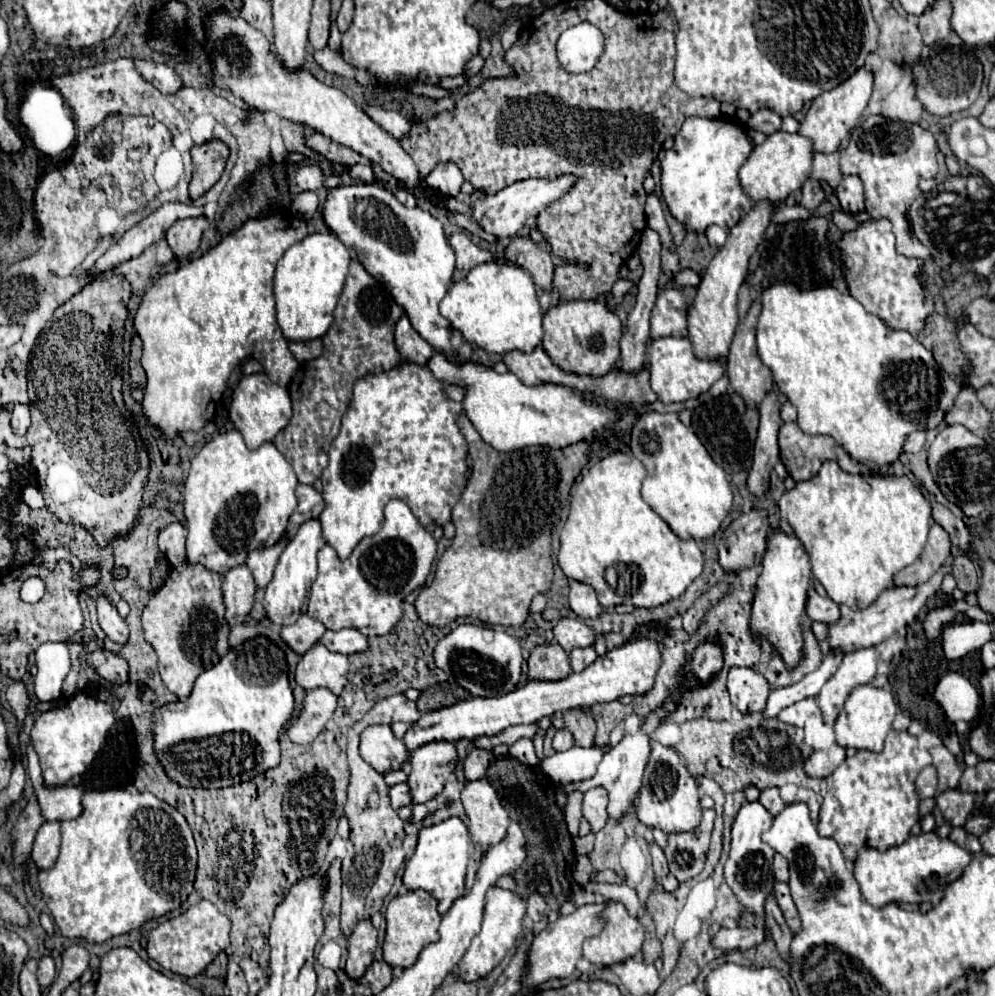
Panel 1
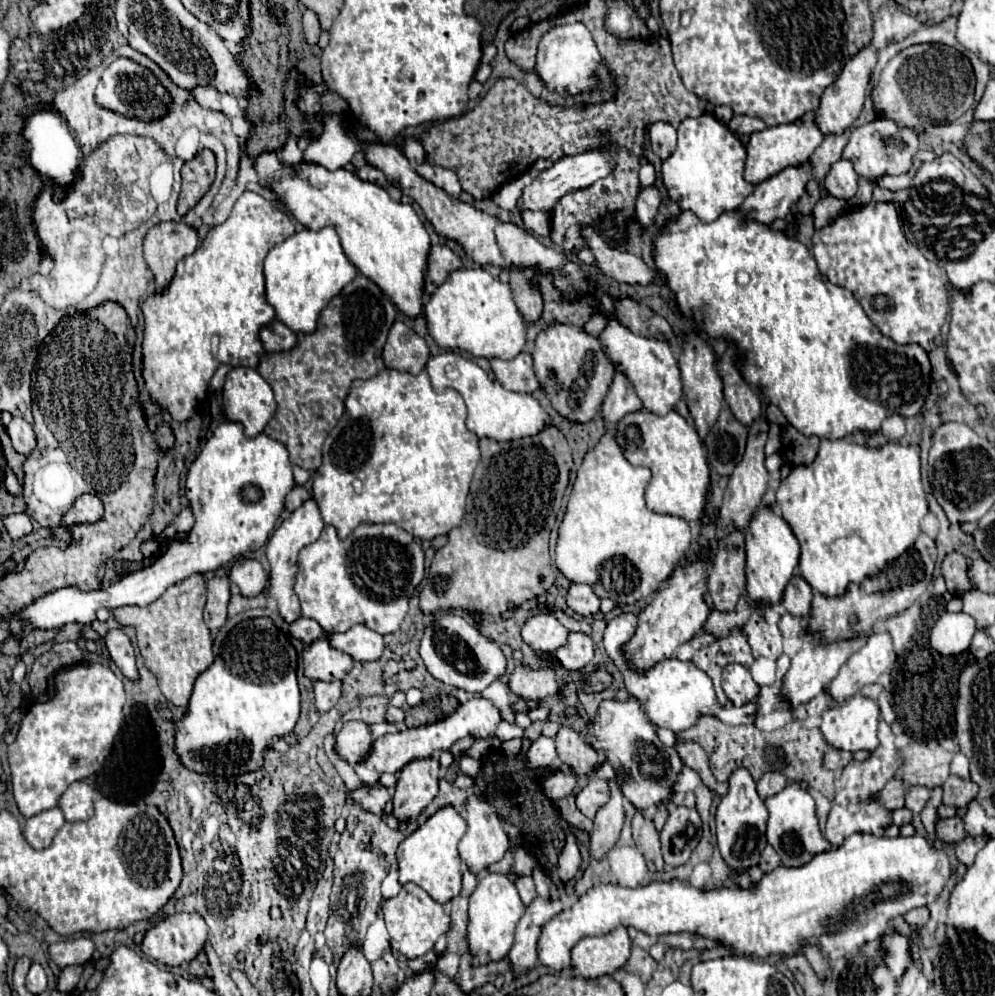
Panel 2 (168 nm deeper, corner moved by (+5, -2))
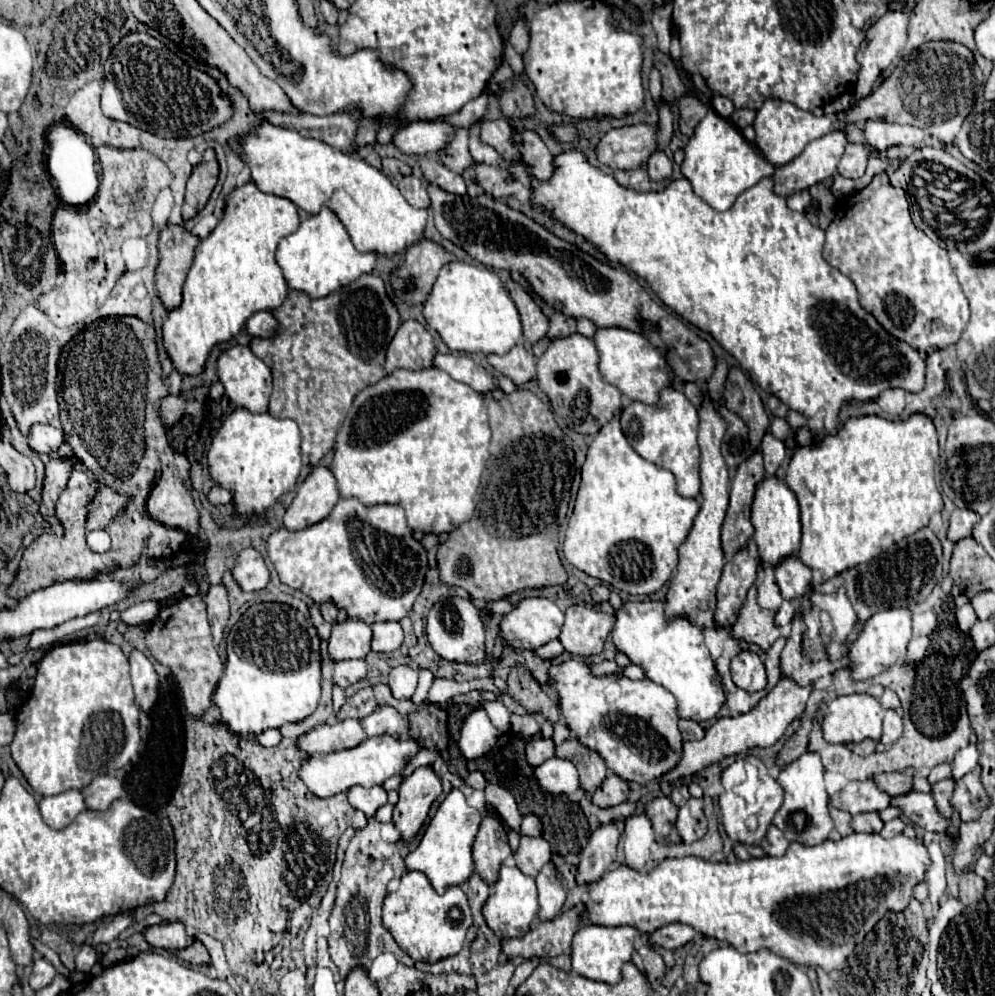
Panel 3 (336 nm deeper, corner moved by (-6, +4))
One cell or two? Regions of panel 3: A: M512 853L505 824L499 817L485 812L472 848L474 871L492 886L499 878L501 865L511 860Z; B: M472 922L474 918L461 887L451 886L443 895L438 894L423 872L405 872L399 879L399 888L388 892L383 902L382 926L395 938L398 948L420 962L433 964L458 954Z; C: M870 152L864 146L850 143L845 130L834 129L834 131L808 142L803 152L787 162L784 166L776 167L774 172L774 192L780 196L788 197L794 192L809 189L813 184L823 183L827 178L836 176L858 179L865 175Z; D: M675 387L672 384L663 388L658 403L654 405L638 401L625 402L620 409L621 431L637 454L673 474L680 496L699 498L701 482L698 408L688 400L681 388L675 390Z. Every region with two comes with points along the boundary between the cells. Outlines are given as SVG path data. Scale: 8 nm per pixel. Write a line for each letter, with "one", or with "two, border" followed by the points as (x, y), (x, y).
A: one
B: one
C: two, border (849, 142), (844, 147), (844, 152), (837, 162), (837, 173)
D: one

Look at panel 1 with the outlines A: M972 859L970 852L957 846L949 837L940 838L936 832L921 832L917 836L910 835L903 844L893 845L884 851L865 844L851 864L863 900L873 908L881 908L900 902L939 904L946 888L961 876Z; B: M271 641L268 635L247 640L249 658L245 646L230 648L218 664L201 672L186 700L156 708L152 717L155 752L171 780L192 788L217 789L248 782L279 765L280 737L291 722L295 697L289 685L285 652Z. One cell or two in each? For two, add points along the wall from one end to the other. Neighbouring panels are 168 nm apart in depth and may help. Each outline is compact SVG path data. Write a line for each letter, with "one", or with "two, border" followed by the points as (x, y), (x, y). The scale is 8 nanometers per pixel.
A: one
B: one

